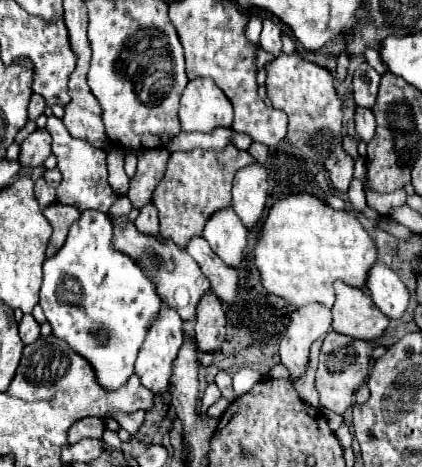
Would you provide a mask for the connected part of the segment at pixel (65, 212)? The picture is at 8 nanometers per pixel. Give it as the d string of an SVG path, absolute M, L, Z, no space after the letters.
M53 203L43 209L43 215L47 217L47 221L53 227L53 233L51 233L51 239L47 245L47 257L51 257L55 251L59 251L59 245L63 245L63 239L67 237L67 227L71 225L71 221L75 221L81 213L77 207Z

